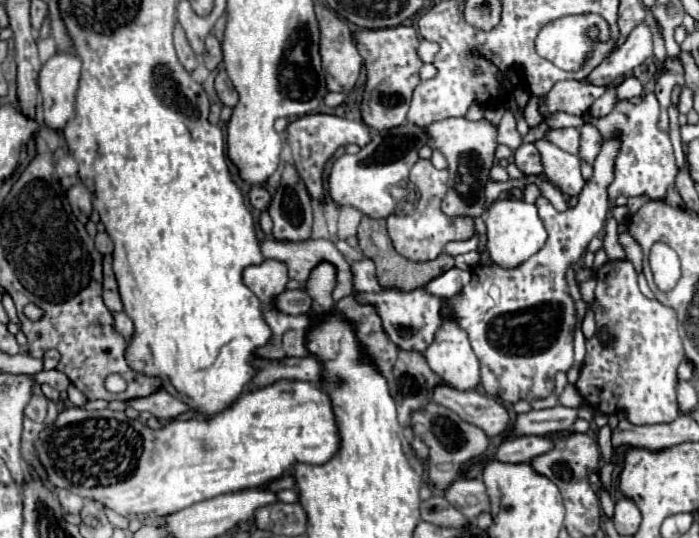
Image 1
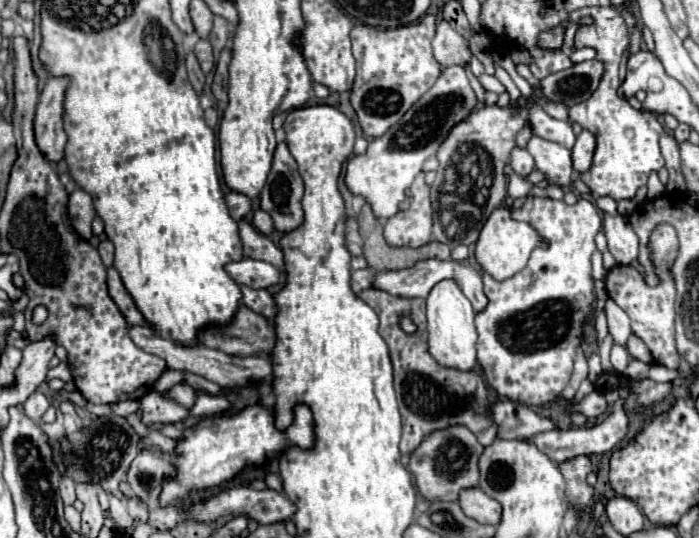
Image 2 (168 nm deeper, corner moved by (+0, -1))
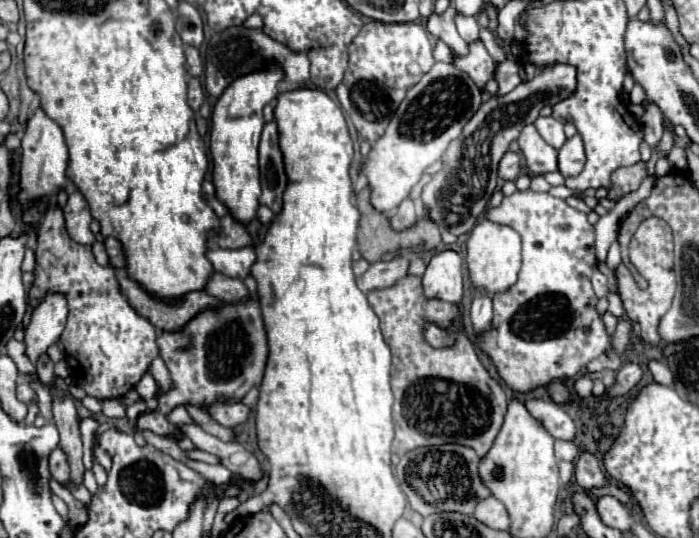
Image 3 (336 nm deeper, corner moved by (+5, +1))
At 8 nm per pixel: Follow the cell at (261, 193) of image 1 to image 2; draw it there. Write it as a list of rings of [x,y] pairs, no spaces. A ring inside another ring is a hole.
[[[230,192],[226,194],[226,206],[230,208],[230,216],[238,222],[244,214],[250,212],[250,198],[238,192]]]

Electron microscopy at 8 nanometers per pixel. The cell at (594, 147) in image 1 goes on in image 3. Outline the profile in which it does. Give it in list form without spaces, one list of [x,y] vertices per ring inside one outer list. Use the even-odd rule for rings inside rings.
[[[579,134],[569,138],[561,148],[559,148],[559,172],[567,176],[577,176],[585,166],[585,150],[583,150],[583,140]]]

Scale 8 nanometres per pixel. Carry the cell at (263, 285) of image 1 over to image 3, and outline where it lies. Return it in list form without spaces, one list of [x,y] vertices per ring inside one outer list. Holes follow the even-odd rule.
[[[211,248],[207,252],[207,258],[211,260],[217,272],[231,278],[241,278],[241,280],[245,280],[251,274],[251,266],[257,262],[253,248],[245,248],[245,250]]]

